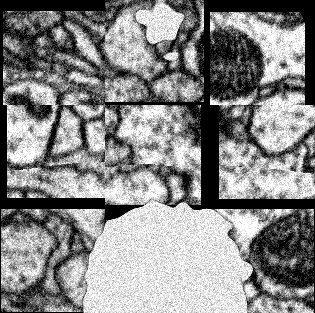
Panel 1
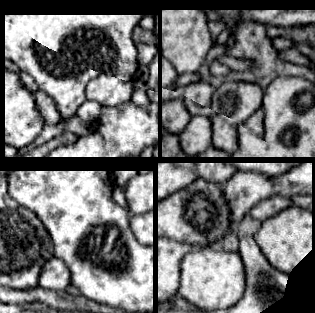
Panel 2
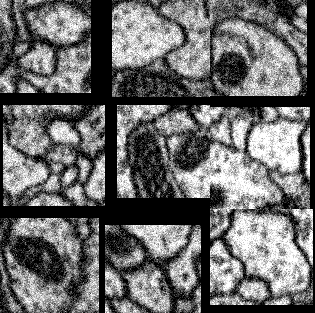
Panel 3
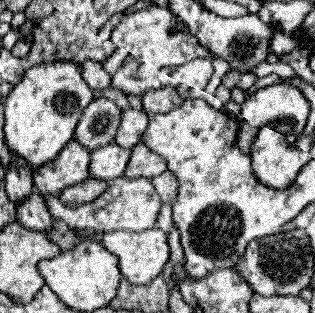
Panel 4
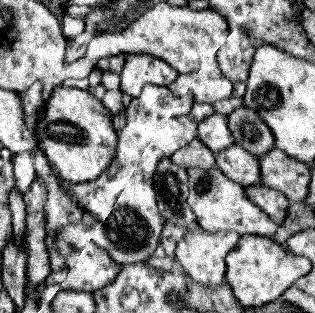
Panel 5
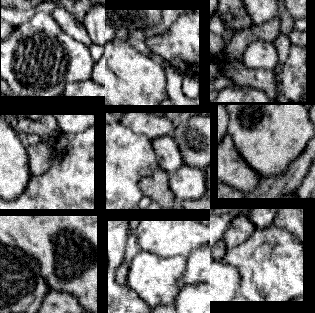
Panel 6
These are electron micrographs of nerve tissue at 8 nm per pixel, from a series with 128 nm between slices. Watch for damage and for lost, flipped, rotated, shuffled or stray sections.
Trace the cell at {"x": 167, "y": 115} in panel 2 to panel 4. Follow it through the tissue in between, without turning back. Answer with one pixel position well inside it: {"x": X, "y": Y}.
{"x": 134, "y": 122}

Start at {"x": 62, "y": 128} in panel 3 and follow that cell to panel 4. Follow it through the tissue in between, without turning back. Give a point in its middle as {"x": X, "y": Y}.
{"x": 282, "y": 44}

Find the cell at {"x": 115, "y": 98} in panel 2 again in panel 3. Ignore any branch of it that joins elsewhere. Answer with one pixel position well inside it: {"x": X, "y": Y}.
{"x": 214, "y": 272}

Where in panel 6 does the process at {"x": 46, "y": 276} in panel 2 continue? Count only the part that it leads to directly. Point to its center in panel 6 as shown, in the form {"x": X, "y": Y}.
{"x": 60, "y": 311}

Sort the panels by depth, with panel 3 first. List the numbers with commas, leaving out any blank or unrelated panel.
3, 5, 4, 6, 1, 2

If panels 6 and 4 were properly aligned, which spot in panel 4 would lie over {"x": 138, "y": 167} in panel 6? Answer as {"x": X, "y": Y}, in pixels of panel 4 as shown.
{"x": 163, "y": 144}

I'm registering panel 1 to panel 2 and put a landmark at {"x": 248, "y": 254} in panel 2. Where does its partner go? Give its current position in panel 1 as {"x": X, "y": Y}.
{"x": 63, "y": 260}

